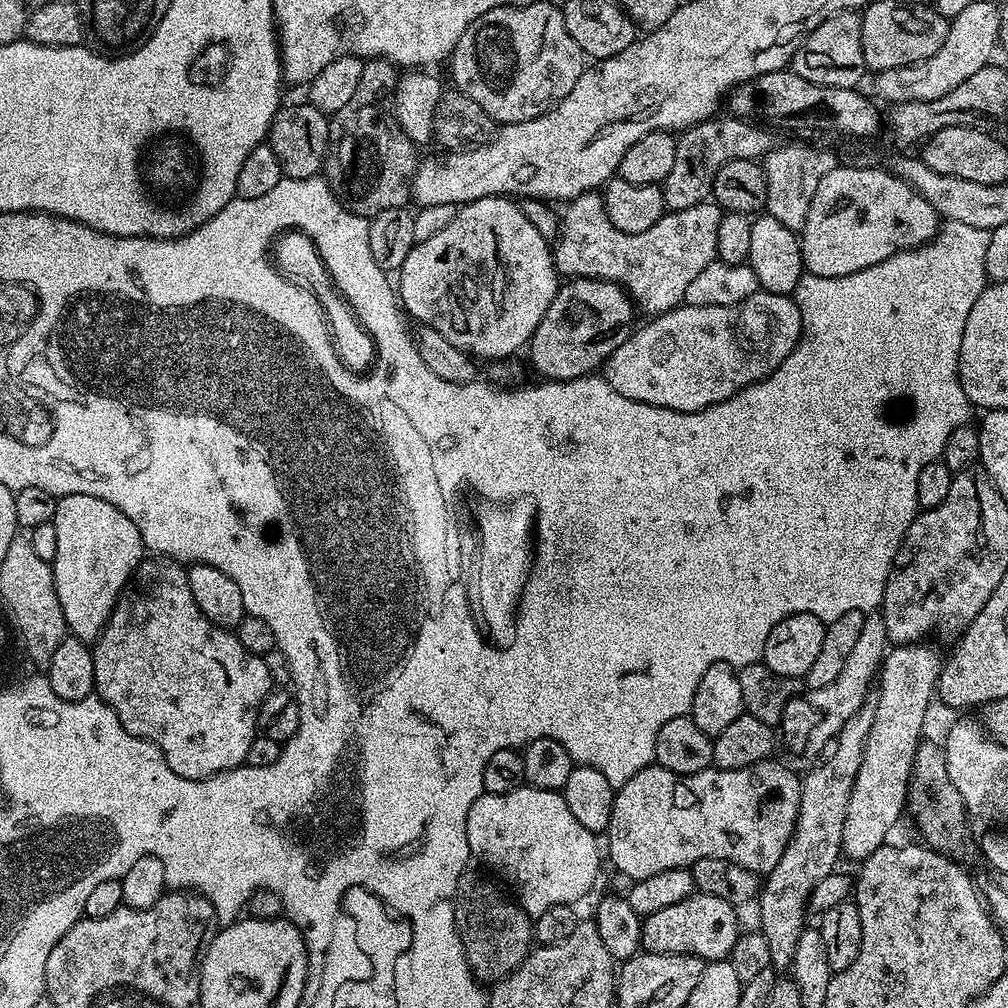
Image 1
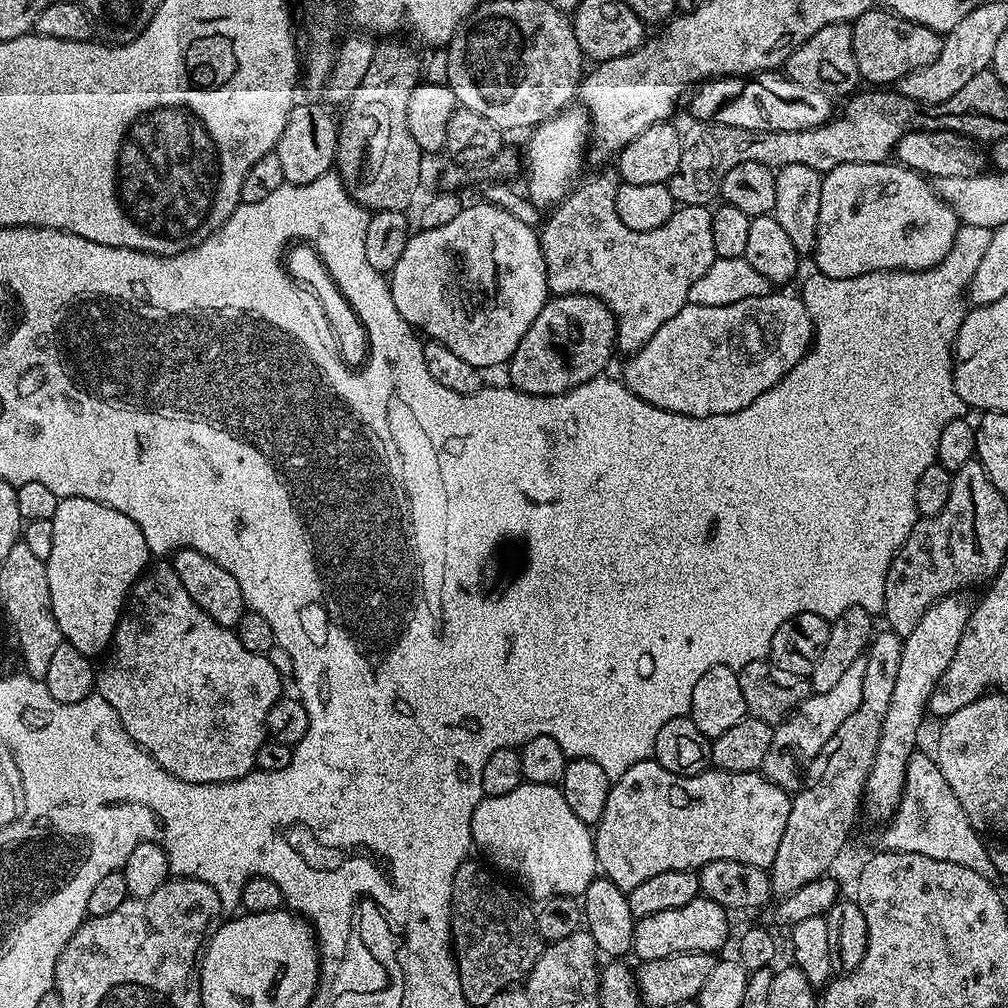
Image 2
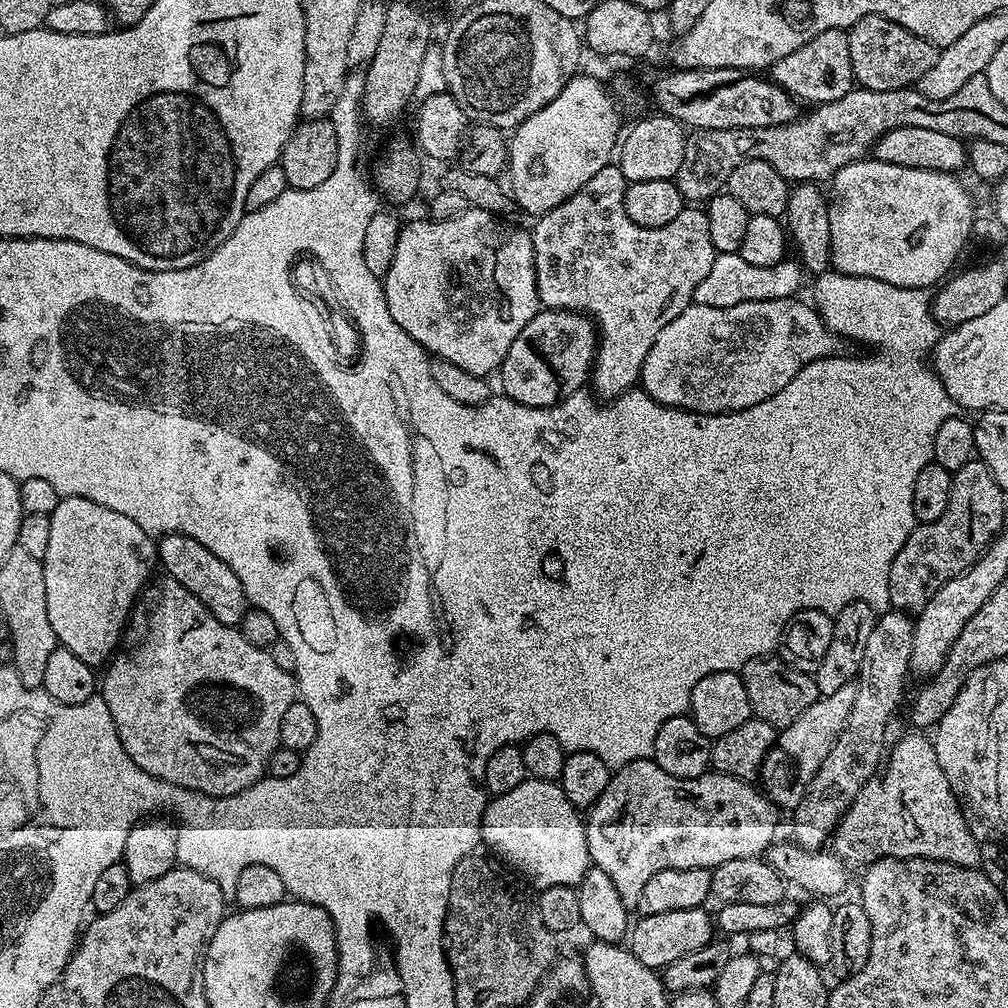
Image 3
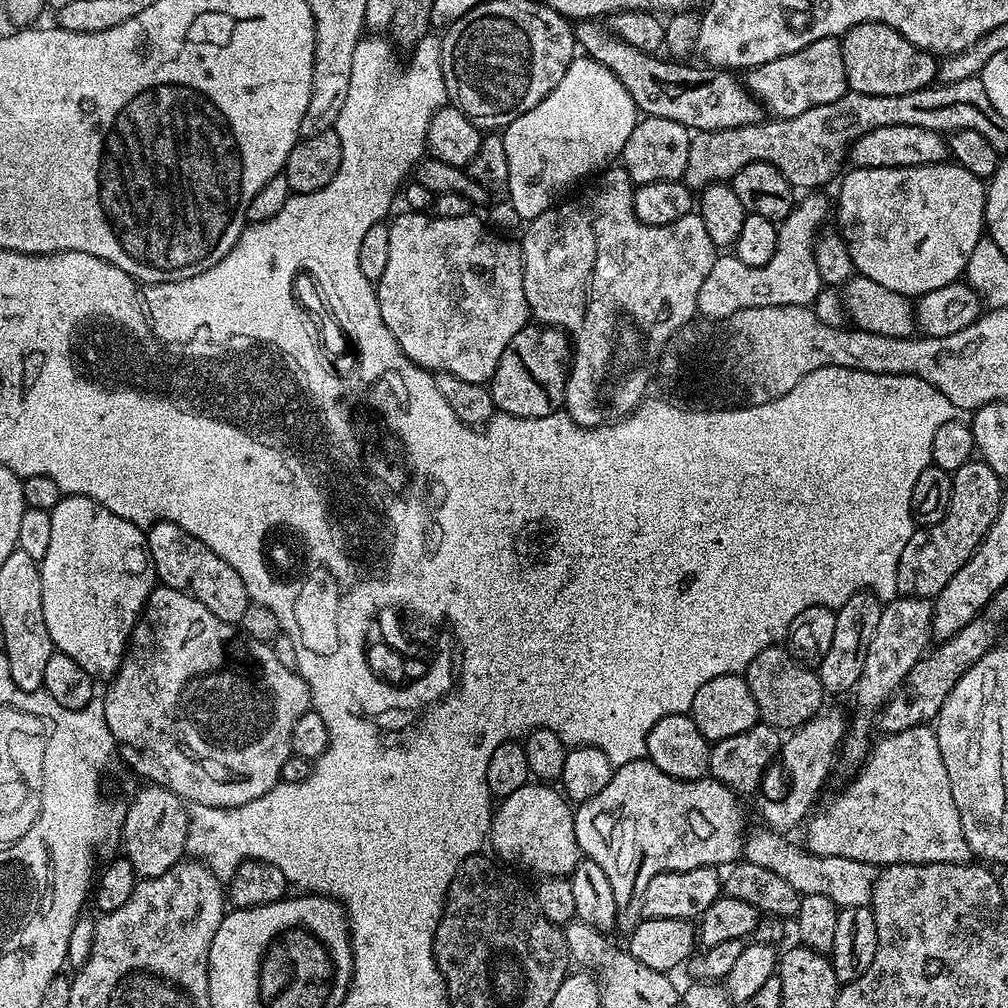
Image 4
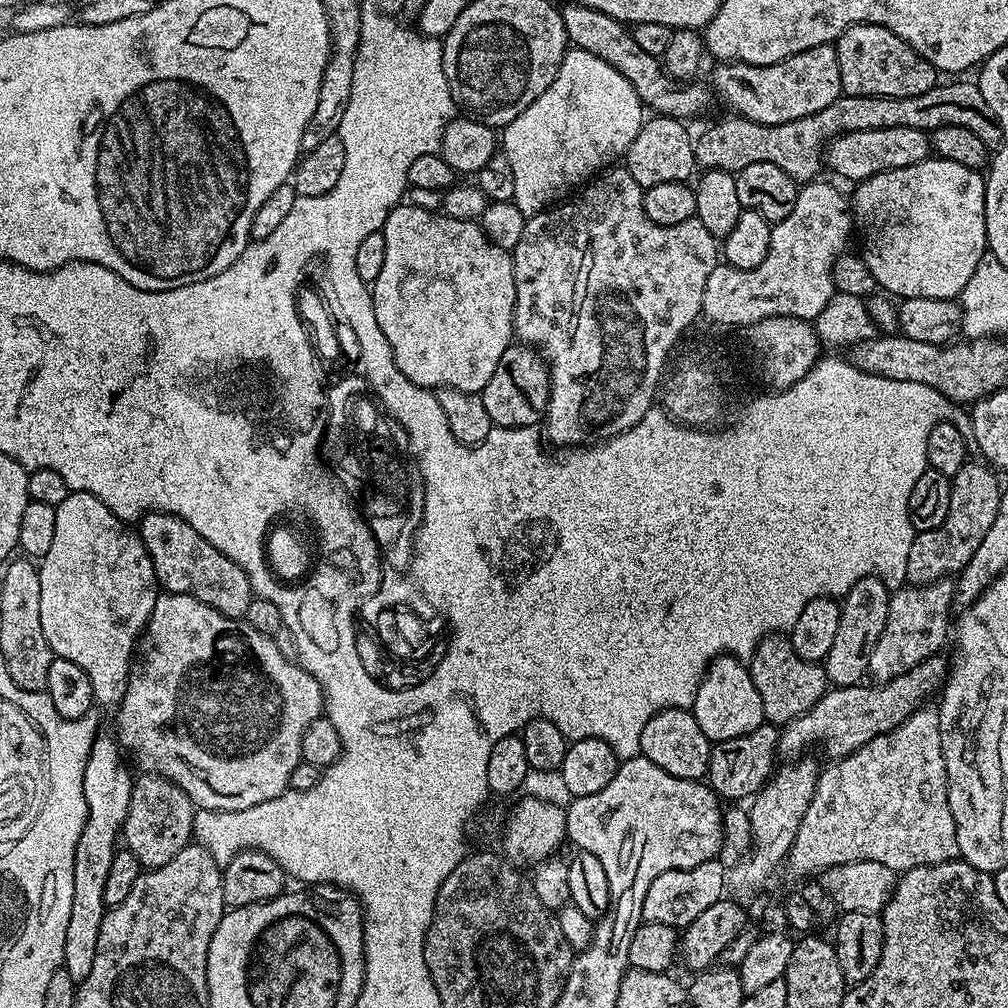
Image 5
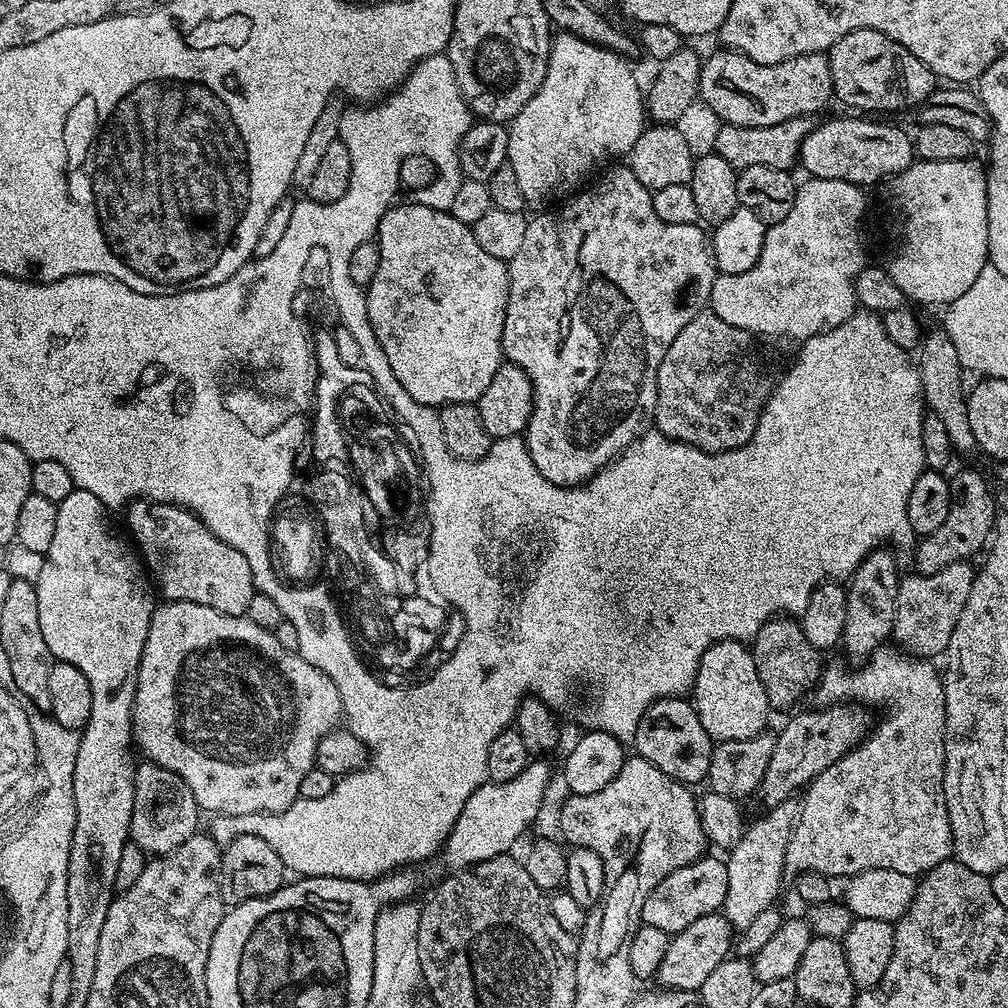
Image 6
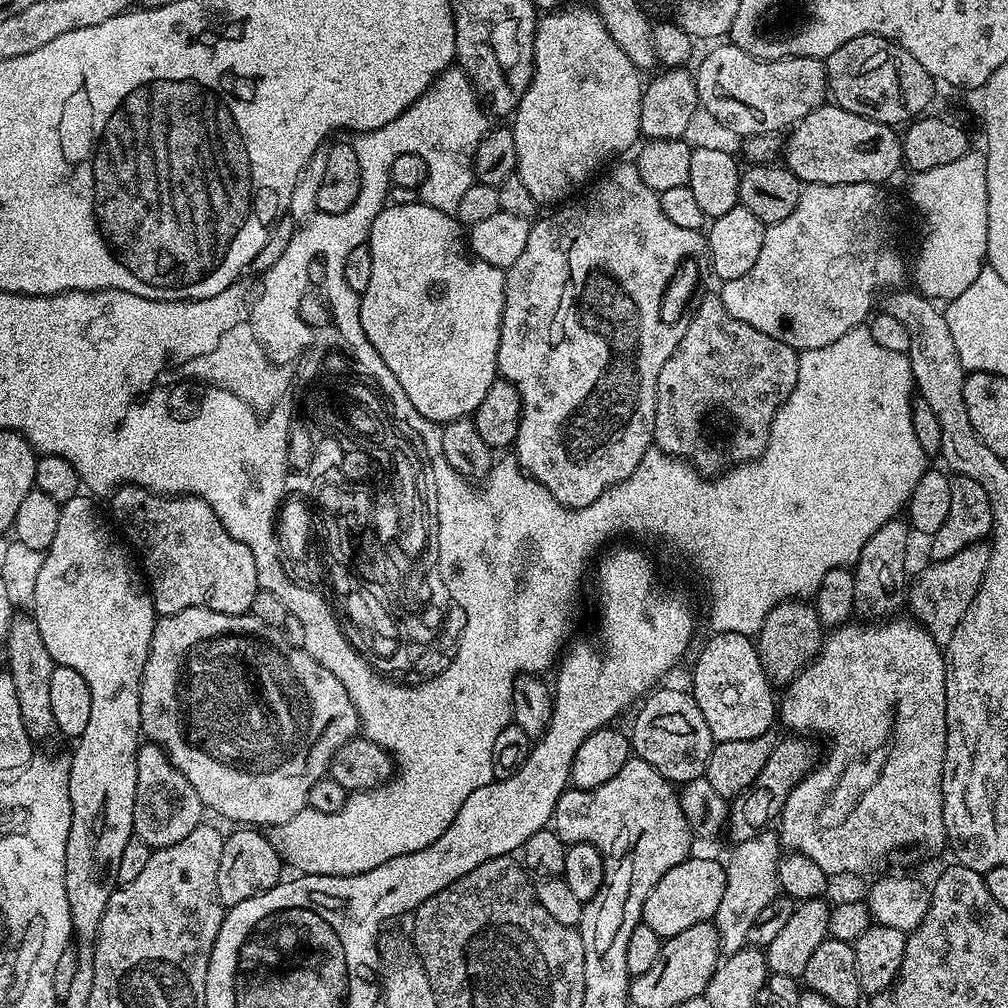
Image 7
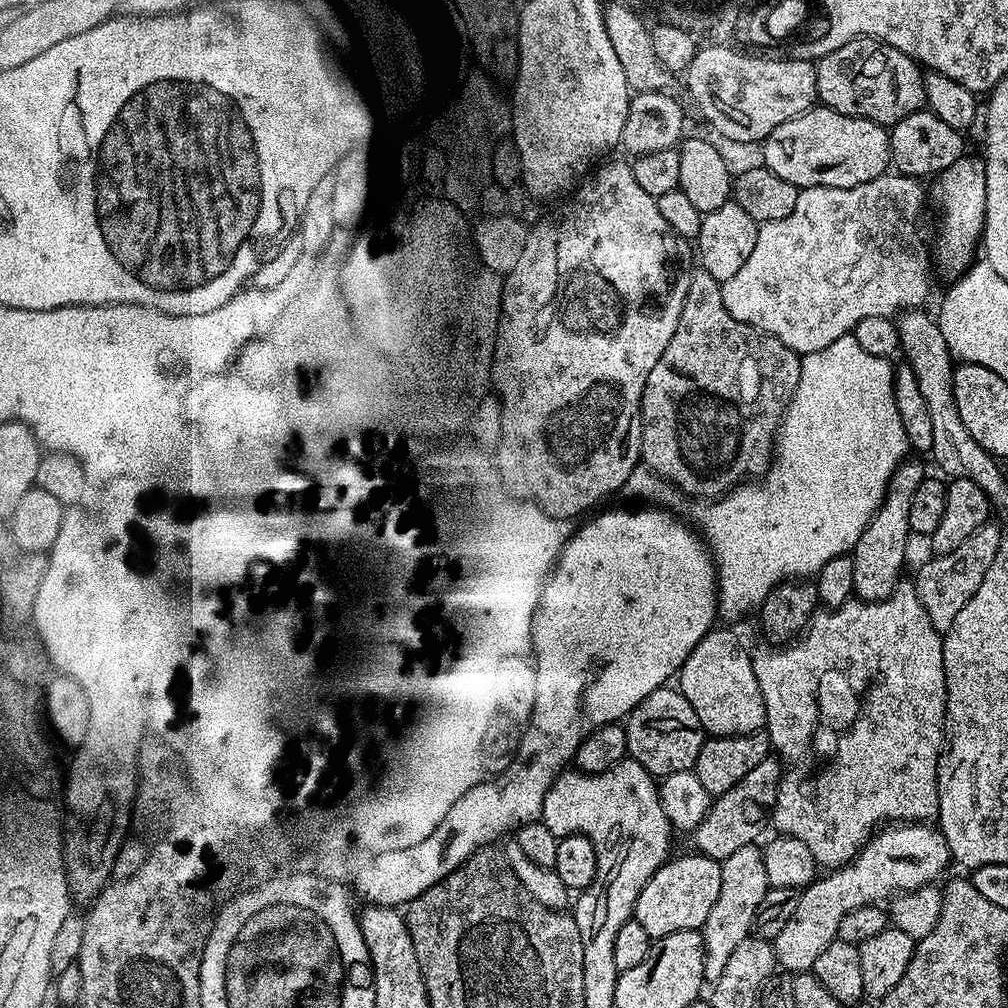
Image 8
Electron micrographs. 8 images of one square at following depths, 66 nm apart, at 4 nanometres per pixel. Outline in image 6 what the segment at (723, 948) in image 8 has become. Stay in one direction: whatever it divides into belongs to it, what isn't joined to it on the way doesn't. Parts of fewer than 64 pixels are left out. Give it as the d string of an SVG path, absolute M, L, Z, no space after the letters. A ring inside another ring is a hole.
M795 799L781 801L778 806L767 809L756 821L749 823L740 840L727 853L728 885L722 915L728 919L733 929L739 930L750 926L758 914L777 903L776 895L780 892L780 883L786 879L784 859L786 846L796 826L798 804Z

